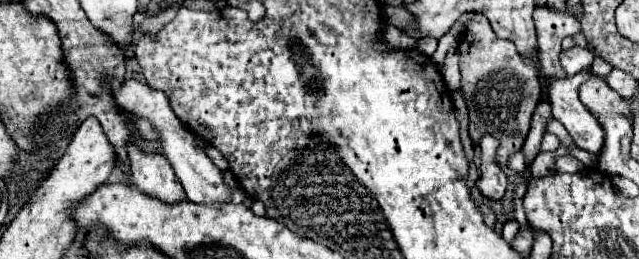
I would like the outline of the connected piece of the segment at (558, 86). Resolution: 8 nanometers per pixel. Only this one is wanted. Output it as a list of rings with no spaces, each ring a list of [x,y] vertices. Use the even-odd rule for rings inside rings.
[[[588,69],[581,71],[572,77],[564,79],[558,79],[558,77],[540,77],[540,83],[544,85],[544,97],[548,99],[550,103],[550,109],[552,109],[552,117],[558,119],[566,131],[570,133],[570,137],[574,139],[574,143],[584,149],[584,151],[590,151],[590,153],[600,153],[600,147],[604,145],[604,131],[600,127],[600,123],[596,121],[596,117],[586,111],[586,107],[582,105],[582,101],[578,99],[578,87],[588,79]]]

